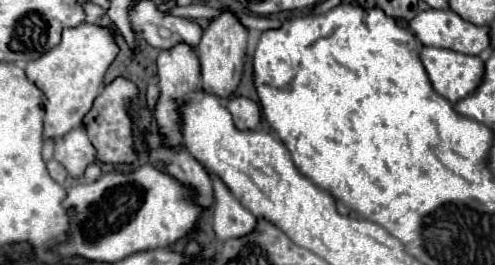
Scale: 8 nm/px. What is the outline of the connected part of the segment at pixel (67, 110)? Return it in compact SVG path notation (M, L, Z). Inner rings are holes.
M81 23L77 27L63 29L61 43L41 55L35 61L25 65L27 77L45 93L45 137L59 139L71 129L83 123L83 117L91 111L93 101L97 99L105 73L109 65L119 55L119 45L115 41L115 29L103 25Z

